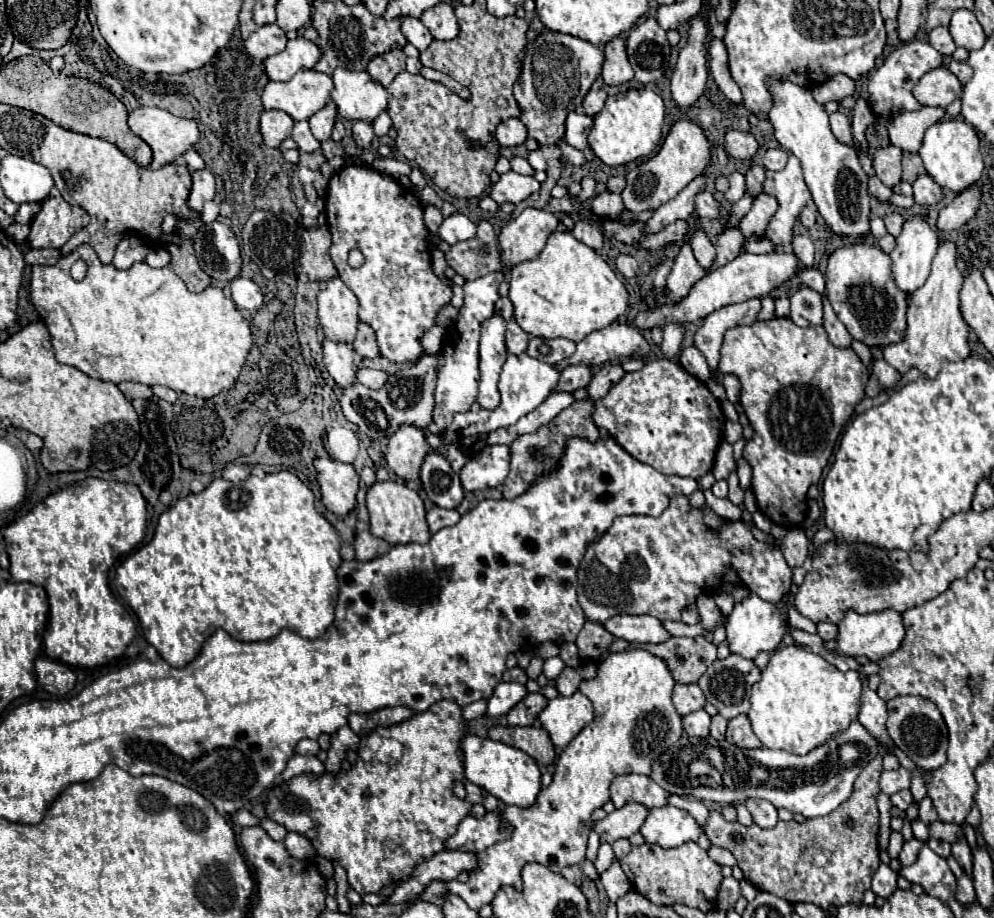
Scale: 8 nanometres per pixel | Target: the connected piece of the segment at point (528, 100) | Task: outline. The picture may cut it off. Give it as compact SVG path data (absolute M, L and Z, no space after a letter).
M544 30L526 46L522 74L514 84L514 96L522 108L520 120L528 128L528 136L540 146L556 146L564 136L564 120L570 110L582 106L592 82L600 76L604 52L576 36Z

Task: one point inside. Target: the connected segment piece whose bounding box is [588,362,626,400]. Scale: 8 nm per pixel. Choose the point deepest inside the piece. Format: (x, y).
(609, 375)

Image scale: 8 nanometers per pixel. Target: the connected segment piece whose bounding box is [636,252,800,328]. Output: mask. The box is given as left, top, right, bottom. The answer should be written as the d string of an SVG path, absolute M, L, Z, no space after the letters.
M740 252L736 256L736 260L728 262L726 266L722 266L722 268L706 274L702 280L698 280L694 284L694 288L690 290L690 294L680 304L676 304L676 306L664 304L662 308L652 308L648 312L640 312L636 316L636 326L638 328L652 328L652 326L664 326L666 322L686 324L686 322L694 322L698 318L704 318L722 306L744 302L750 298L764 298L774 288L778 288L782 282L792 278L798 272L798 266L800 266L800 260L794 252L770 252L770 254Z

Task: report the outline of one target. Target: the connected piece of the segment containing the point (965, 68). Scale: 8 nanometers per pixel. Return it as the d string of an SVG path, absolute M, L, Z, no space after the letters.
M952 60L952 62L948 64L948 70L950 70L952 74L956 74L956 76L958 76L958 80L960 80L962 84L966 84L966 82L972 78L972 68L970 68L970 64L968 64L968 62Z

